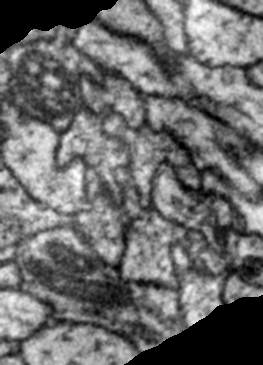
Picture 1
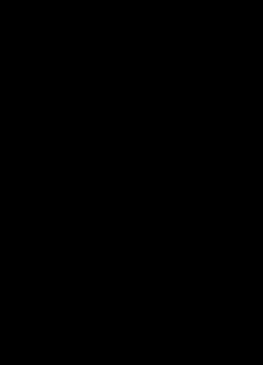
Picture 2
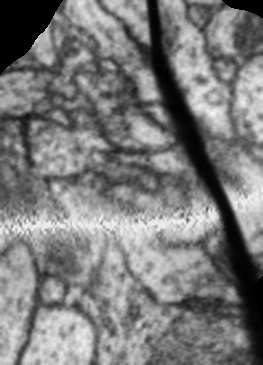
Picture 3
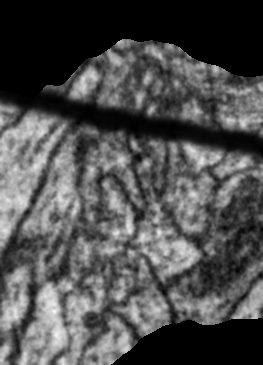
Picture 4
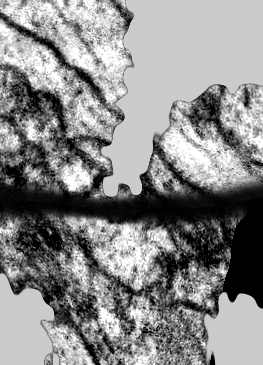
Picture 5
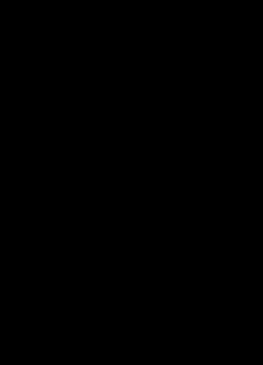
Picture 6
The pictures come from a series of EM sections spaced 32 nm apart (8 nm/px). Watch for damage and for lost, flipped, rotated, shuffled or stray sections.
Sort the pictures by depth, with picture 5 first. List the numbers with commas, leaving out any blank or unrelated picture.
5, 3, 1, 4

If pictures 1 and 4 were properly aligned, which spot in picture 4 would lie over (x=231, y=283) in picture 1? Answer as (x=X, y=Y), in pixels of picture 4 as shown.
(x=118, y=322)

